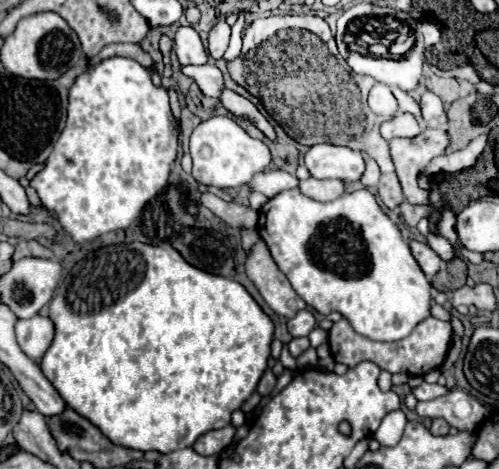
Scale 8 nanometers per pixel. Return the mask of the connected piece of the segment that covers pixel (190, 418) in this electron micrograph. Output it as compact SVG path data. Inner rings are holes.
M140 241L100 247L94 253L90 253L86 259L78 261L72 267L72 271L64 277L64 281L58 285L56 295L50 301L50 319L54 321L56 337L50 349L44 353L40 361L40 369L46 375L46 379L56 387L56 391L62 395L66 405L72 407L82 417L86 417L88 421L92 421L114 445L120 445L126 449L138 449L138 451L158 451L158 453L170 453L184 447L192 447L194 441L208 429L230 423L232 411L240 409L240 405L256 389L266 369L270 343L274 337L274 325L270 317L258 307L252 295L238 281L234 279L224 281L224 277L208 277L208 273L200 273L200 269L192 269L192 265L188 265L178 251L174 249L166 251L162 247L144 245ZM138 263L144 265L140 273L138 273Z

